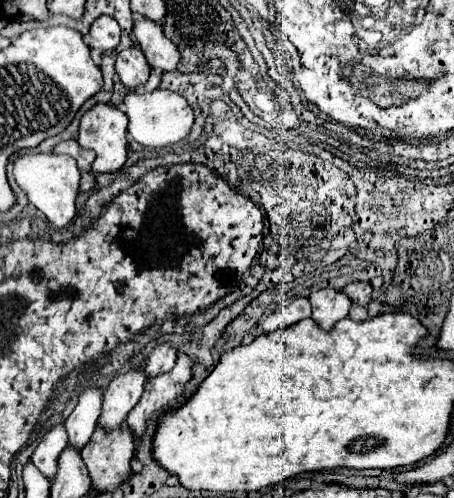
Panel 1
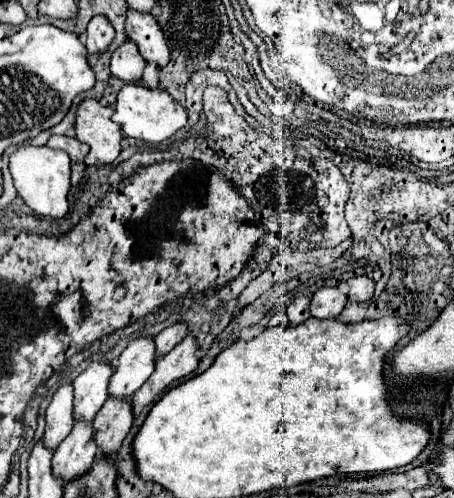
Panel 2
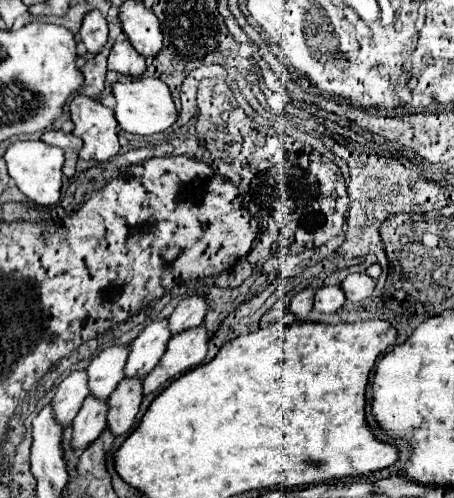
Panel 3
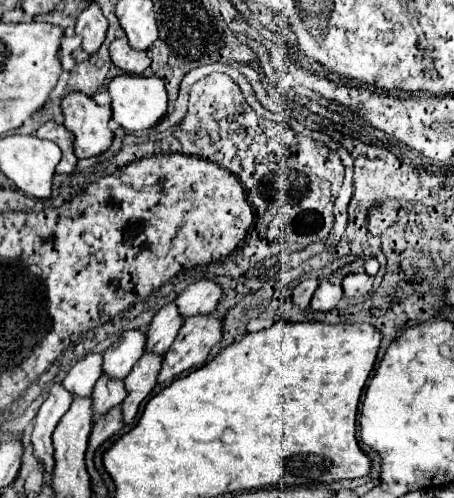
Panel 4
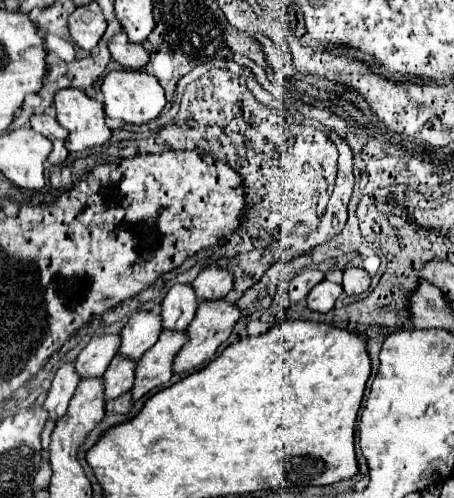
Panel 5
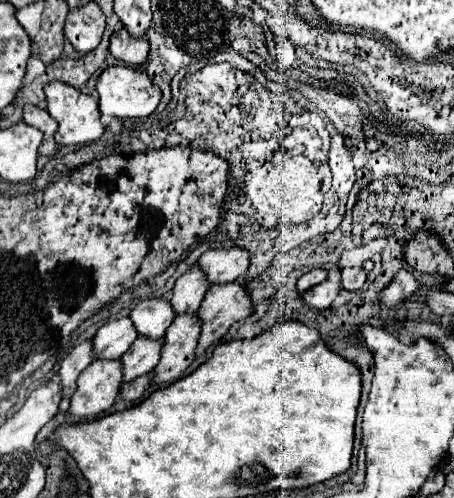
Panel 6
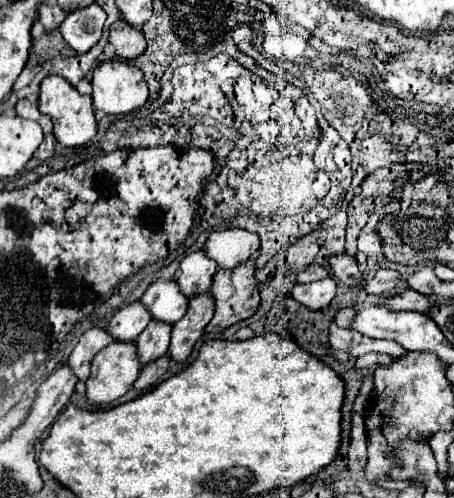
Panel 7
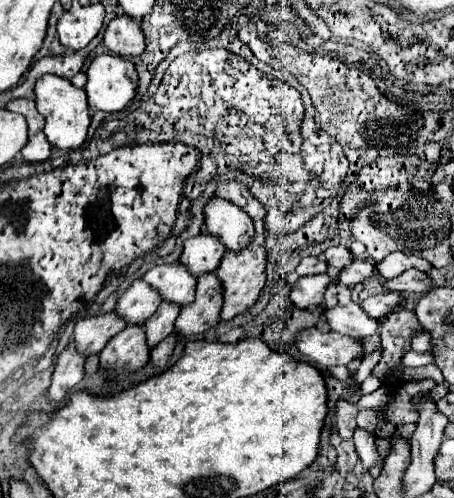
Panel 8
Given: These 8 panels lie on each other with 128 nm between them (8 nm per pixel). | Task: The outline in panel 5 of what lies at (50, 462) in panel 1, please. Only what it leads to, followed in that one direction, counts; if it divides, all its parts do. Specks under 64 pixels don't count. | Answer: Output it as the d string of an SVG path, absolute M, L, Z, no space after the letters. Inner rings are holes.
M120 334L94 336L76 358L76 370L80 378L102 376L112 358L116 356L118 348L120 348Z

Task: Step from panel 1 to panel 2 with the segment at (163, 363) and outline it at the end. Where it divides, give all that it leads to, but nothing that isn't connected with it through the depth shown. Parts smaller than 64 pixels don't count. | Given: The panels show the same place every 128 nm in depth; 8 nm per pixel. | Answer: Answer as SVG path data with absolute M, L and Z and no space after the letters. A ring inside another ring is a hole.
M176 322L168 328L164 328L154 340L156 340L156 354L164 356L166 352L170 352L188 332L188 324L186 322Z

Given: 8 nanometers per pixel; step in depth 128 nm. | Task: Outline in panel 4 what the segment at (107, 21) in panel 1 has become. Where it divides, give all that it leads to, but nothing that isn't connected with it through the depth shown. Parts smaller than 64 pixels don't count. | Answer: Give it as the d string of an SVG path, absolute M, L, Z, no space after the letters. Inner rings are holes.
M92 2L76 18L76 28L74 30L82 38L82 48L88 54L94 54L106 38L106 28L108 28L108 22L106 22L104 14L100 12L100 6L96 2Z

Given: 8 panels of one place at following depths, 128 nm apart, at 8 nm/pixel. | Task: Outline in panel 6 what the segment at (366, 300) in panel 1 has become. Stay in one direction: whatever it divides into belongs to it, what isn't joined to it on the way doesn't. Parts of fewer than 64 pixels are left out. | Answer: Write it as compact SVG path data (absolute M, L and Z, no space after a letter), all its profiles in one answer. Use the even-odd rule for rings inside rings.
M342 268L342 288L344 290L360 290L366 282L366 270L364 268Z

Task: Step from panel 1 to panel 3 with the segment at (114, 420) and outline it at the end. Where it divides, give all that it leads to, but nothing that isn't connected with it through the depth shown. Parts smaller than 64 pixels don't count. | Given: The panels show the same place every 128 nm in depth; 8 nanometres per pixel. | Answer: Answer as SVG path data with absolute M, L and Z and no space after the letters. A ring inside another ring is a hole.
M168 320L150 322L140 336L130 344L130 356L126 364L126 376L146 376L164 356L166 344L172 338Z

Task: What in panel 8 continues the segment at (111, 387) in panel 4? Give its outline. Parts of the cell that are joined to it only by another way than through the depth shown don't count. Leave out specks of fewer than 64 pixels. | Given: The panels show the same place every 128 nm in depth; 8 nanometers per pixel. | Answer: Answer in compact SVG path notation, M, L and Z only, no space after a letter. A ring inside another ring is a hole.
M164 300L160 308L154 312L154 316L146 320L144 328L146 328L146 338L150 348L154 348L160 340L164 340L174 330L174 322L178 314L180 314L180 306L168 304L168 300Z

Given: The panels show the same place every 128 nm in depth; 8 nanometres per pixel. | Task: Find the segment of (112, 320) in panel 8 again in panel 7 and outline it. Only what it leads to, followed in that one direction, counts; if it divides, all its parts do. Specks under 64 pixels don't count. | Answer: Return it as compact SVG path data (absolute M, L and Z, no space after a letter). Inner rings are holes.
M90 328L86 330L78 344L74 346L70 358L68 358L68 364L74 368L76 376L80 376L80 380L86 380L90 376L90 362L92 358L112 342L112 336L108 336L108 332L104 328Z

